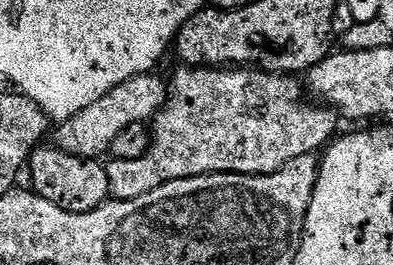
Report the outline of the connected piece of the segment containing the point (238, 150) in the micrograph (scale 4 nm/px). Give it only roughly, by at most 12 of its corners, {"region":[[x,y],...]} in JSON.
{"region":[[180,67],[148,153],[106,189],[273,173],[337,114],[259,67]]}

